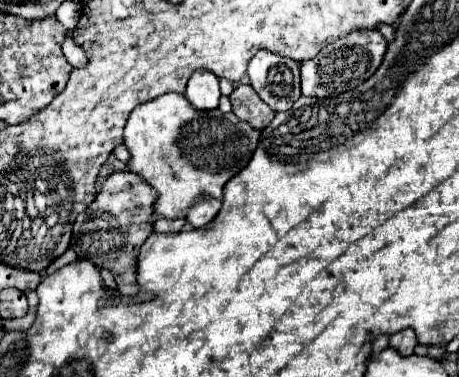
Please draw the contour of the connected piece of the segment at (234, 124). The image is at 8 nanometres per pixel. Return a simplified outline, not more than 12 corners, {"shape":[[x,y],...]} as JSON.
{"shape":[[182,94],[136,106],[128,170],[154,218],[222,198],[260,132]]}

